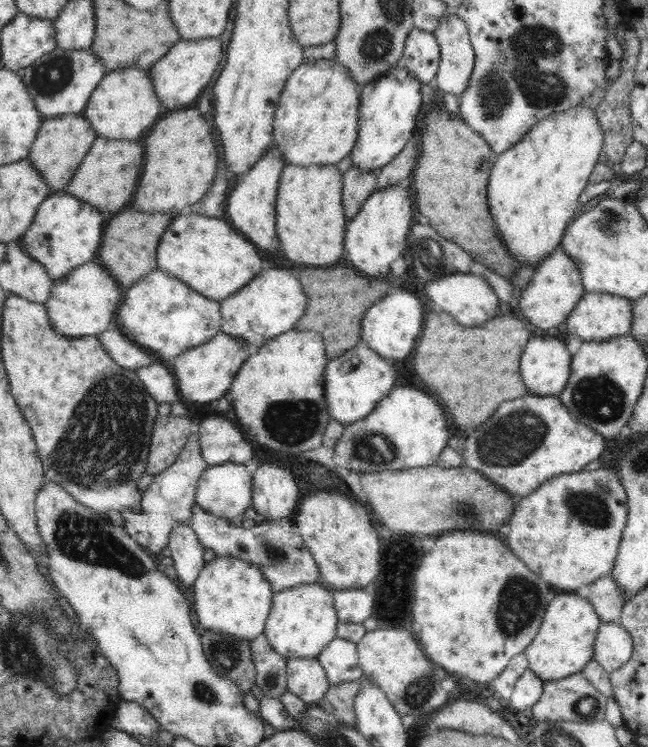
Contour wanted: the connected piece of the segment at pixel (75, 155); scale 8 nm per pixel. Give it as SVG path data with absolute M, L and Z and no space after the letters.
M83 112L46 118L41 123L27 158L32 166L44 177L46 185L52 188L54 193L63 193L64 188L70 183L78 165L90 150L96 137L98 136L95 130L93 130Z

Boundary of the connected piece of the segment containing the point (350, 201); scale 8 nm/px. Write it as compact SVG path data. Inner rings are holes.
M352 167L342 176L342 206L344 216L352 220L364 201L377 190L378 172L362 171Z

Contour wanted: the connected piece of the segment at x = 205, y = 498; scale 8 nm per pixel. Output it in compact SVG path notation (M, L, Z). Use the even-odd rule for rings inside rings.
M228 462L216 466L208 465L200 475L197 482L197 491L195 492L195 504L208 511L214 517L223 520L236 518L242 515L250 504L252 505L253 493L253 475L248 472L246 465L234 462Z

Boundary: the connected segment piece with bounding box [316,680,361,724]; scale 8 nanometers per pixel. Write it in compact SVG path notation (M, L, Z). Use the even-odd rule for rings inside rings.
M356 680L329 685L326 694L316 702L316 705L334 714L345 724L355 724L355 698L360 689L361 684Z

